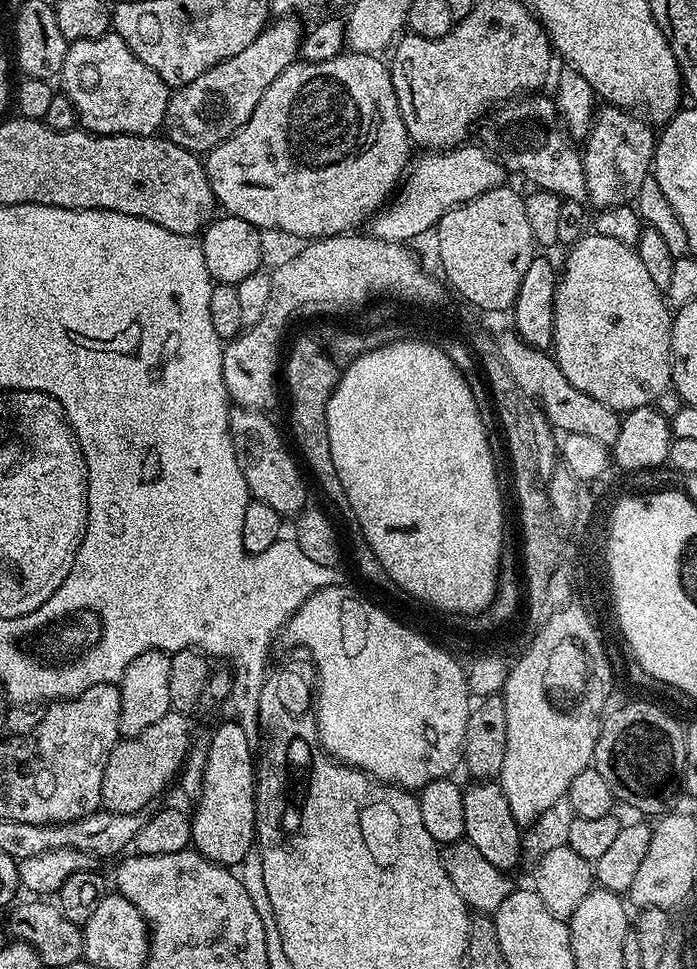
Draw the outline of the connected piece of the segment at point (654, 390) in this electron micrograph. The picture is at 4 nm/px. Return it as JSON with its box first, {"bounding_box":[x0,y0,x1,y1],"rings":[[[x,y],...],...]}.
{"bounding_box":[551,234,673,414],"rings":[[[589,234],[581,238],[577,244],[571,245],[567,252],[568,257],[564,260],[564,268],[562,264],[562,271],[556,282],[556,297],[554,298],[551,351],[554,353],[556,365],[560,367],[562,374],[566,374],[570,386],[582,390],[582,394],[590,394],[590,398],[598,398],[598,402],[610,406],[616,412],[623,414],[638,406],[655,405],[659,396],[666,391],[672,382],[673,313],[670,311],[665,293],[658,286],[654,286],[654,281],[650,279],[646,266],[642,266],[642,258],[638,258],[635,247],[631,244],[617,242],[614,238]]]}

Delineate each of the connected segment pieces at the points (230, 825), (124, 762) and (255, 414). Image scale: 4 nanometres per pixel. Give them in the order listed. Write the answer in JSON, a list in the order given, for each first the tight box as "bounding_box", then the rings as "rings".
[{"bounding_box":[191,718,256,866],"rings":[[[228,718],[210,733],[208,757],[202,790],[195,801],[192,817],[191,847],[207,860],[225,866],[243,864],[253,851],[256,838],[256,764],[254,746],[246,738],[246,730],[235,719]]]},{"bounding_box":[100,712,193,814],"rings":[[[167,712],[154,726],[142,730],[134,738],[124,738],[113,748],[108,755],[102,778],[102,794],[100,795],[103,807],[109,812],[118,814],[140,814],[144,807],[155,796],[164,792],[168,783],[179,777],[188,751],[192,747],[193,733],[188,733],[187,715],[179,712]]]},{"bounding_box":[228,406,309,518],"rings":[[[236,406],[229,411],[228,425],[232,435],[234,454],[246,478],[251,499],[273,507],[280,517],[292,518],[303,512],[309,503],[308,492],[304,489],[304,480],[300,477],[300,468],[296,465],[297,457],[293,449],[291,447],[288,449],[284,445],[279,430],[264,416],[267,415],[263,411],[254,408]]]}]

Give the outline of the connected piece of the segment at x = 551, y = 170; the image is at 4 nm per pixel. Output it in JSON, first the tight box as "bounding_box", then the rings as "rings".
{"bounding_box":[479,94,587,201],"rings":[[[524,94],[489,111],[479,125],[483,147],[495,154],[509,173],[520,171],[537,189],[569,200],[587,201],[581,153],[572,145],[573,137],[568,135],[560,119],[555,99],[540,95],[544,94]]]}

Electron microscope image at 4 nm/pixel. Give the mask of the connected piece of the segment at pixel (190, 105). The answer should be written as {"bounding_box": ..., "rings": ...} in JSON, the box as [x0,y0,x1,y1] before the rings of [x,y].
{"bounding_box":[163,18,302,154],"rings":[[[278,18],[234,58],[198,74],[194,82],[175,89],[168,97],[163,135],[178,146],[197,154],[207,154],[226,138],[230,138],[254,114],[254,106],[262,102],[262,94],[300,56],[302,28],[296,18]]]}

